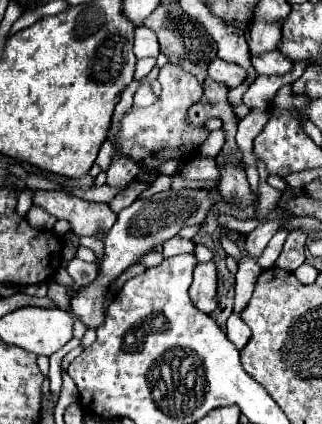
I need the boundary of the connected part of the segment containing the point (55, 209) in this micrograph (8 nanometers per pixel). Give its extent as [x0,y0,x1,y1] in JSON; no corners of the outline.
[33,190,117,236]

